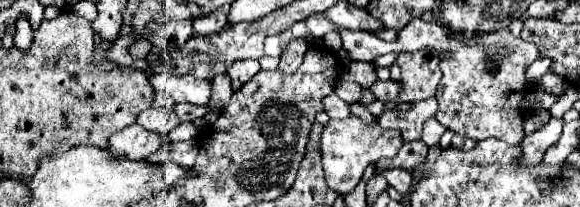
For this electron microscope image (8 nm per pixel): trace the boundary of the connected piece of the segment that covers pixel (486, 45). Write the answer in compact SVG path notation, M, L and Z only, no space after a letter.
M413 19L391 43L363 31L341 31L341 39L349 61L369 63L373 63L379 55L411 53L411 47L433 47L439 51L439 67L443 71L435 93L439 103L435 119L447 129L477 141L493 137L517 145L519 139L523 139L523 111L519 103L527 93L525 69L539 57L539 51L533 43L511 35L509 29L483 33L479 37L453 39L447 37L447 29L443 25Z

